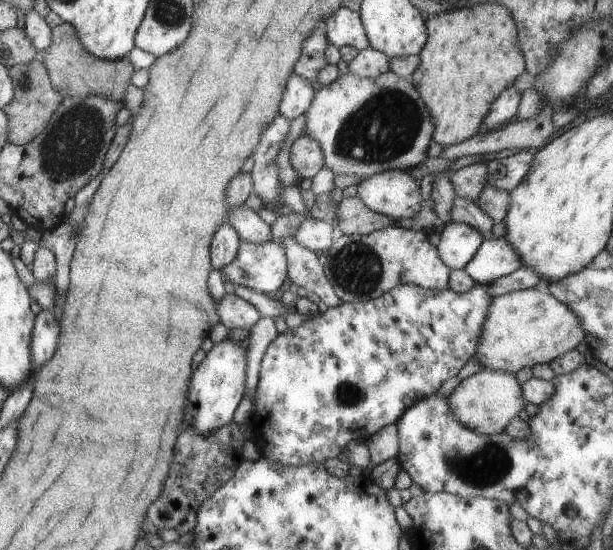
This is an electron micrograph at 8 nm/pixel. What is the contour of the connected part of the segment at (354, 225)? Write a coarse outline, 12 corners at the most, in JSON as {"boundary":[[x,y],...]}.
{"boundary":[[344,197],[335,209],[342,235],[363,236],[396,224]]}

